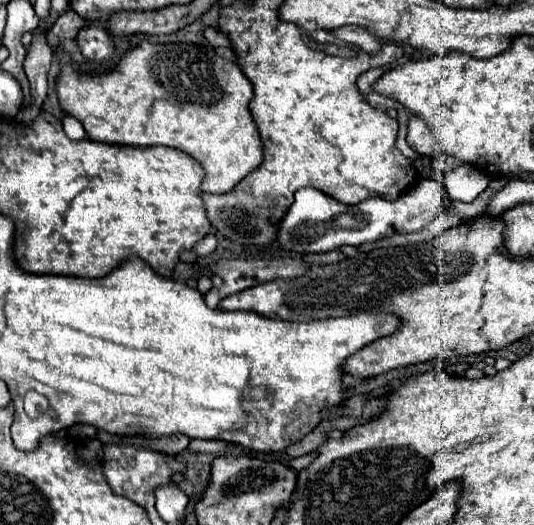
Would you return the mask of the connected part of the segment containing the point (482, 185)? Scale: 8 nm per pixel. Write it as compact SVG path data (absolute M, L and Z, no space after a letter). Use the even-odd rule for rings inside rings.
M463 163L457 169L445 173L447 193L457 201L475 201L489 185L487 173L475 165Z

